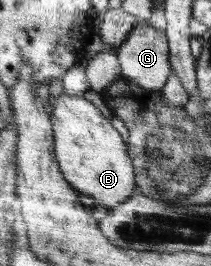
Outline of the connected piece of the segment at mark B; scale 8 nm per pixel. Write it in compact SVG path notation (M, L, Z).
M62 93L57 99L48 97L53 107L50 123L54 136L54 153L59 169L64 179L79 193L91 195L97 205L104 205L113 209L124 203L134 191L135 173L132 161L127 153L127 144L122 135L114 129L110 121L90 101L82 96L68 96Z

